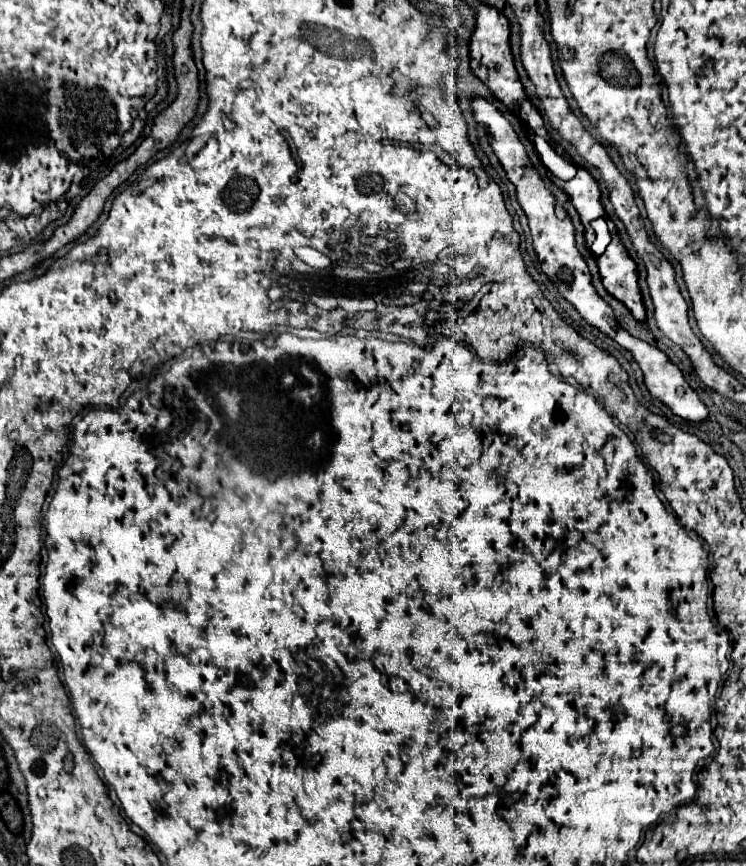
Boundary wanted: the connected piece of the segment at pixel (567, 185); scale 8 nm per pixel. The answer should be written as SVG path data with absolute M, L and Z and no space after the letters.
M580 167L578 173L576 173L576 179L572 179L572 181L554 179L554 183L570 195L574 207L580 213L582 225L586 227L584 239L586 239L588 245L592 245L594 243L594 229L590 227L590 221L606 215L604 205L600 201L600 187L598 187L596 179L584 167Z

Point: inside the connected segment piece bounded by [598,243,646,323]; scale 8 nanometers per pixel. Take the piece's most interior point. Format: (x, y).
(618, 271)

